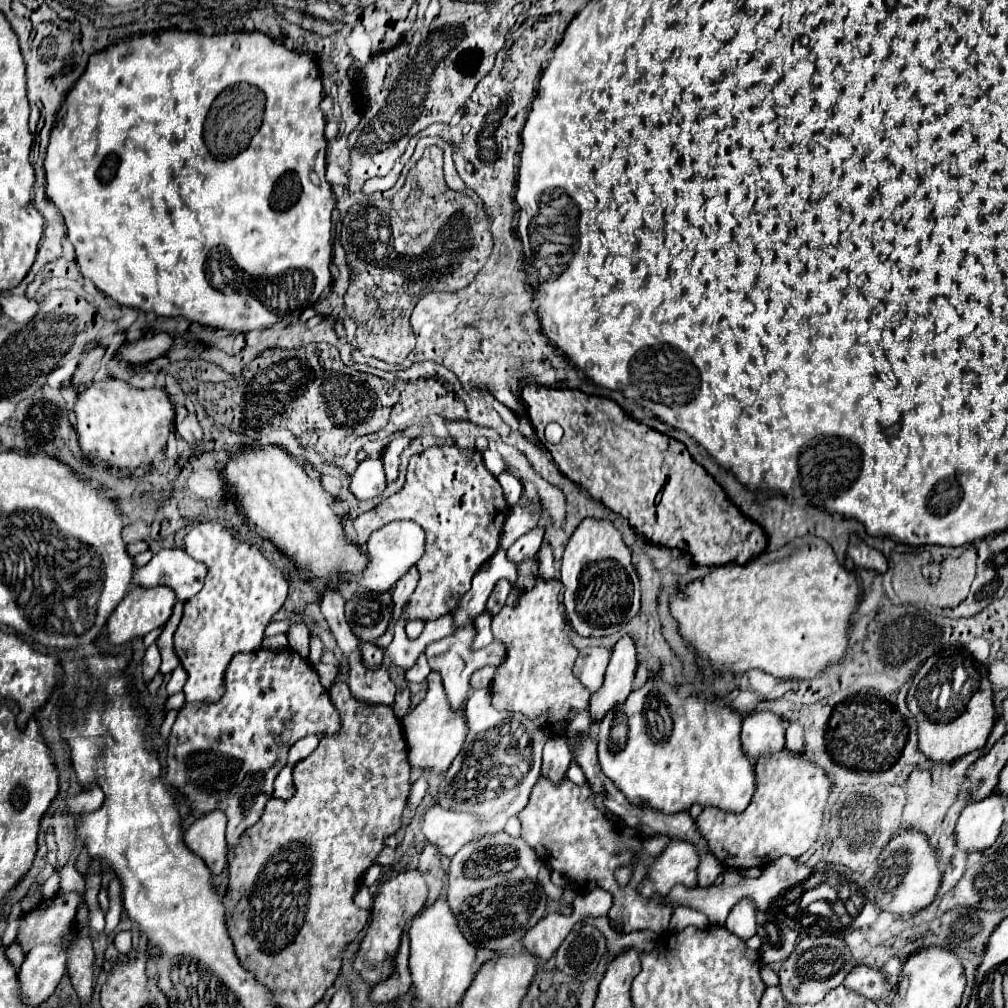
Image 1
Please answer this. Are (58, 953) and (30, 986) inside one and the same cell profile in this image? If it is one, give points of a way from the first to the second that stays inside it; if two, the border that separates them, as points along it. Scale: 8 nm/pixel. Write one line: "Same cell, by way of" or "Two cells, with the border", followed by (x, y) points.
Same cell, by way of (44, 966)

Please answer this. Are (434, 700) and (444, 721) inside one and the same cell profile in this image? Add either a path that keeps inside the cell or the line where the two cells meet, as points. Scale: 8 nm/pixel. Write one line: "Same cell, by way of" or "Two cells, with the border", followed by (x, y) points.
Same cell, by way of (441, 708)

